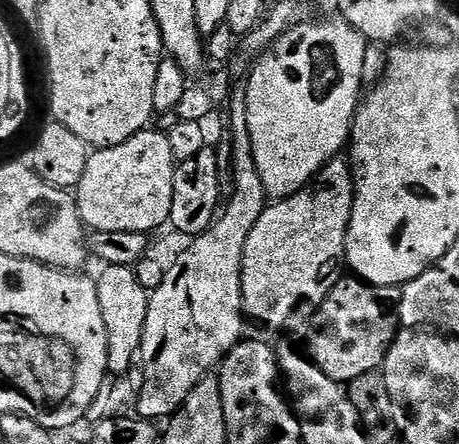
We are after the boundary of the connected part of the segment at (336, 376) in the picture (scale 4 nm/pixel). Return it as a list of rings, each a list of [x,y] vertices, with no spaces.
[[[355,275],[341,277],[312,317],[307,330],[308,356],[330,375],[330,379],[341,383],[358,379],[358,375],[377,372],[401,328],[399,306],[400,289],[397,286],[372,285]]]

